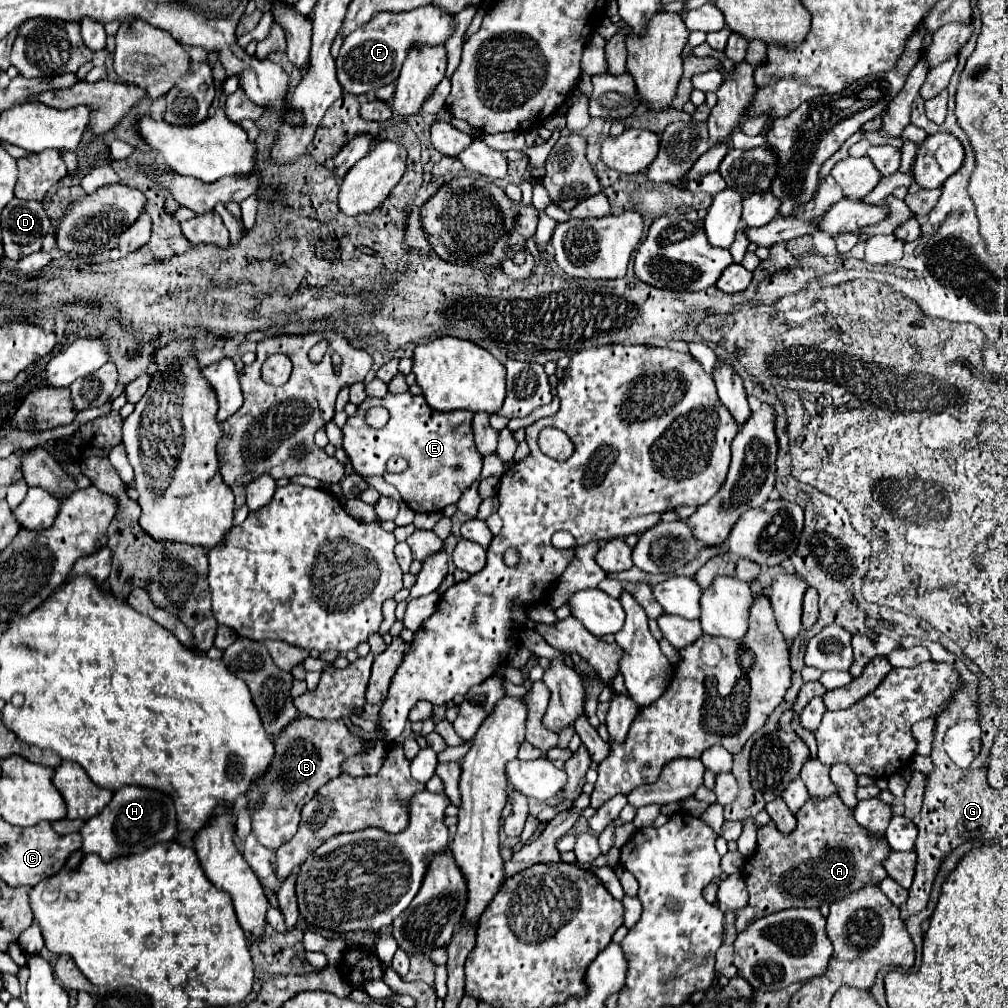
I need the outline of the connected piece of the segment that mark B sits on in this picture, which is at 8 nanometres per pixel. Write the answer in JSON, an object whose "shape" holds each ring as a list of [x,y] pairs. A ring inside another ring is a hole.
{"shape":[[[304,717],[288,725],[274,739],[274,745],[276,745],[276,753],[270,769],[254,783],[254,787],[246,795],[250,807],[262,805],[252,813],[252,831],[256,839],[272,851],[276,851],[282,843],[294,837],[300,823],[302,807],[314,797],[314,793],[322,785],[338,777],[340,763],[346,757],[362,751],[366,743],[354,737],[342,719],[314,721],[310,717]]]}

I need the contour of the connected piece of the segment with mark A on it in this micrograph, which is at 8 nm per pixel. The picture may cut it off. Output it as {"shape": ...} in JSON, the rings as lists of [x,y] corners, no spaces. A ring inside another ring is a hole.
{"shape":[[[830,797],[830,799],[822,801],[822,803],[814,803],[814,801],[810,799],[810,801],[806,801],[806,805],[798,811],[798,825],[796,825],[796,829],[794,829],[790,835],[784,837],[784,835],[774,827],[774,823],[768,823],[766,827],[762,827],[762,829],[758,831],[758,847],[756,847],[754,855],[750,855],[750,857],[746,859],[746,863],[744,863],[744,867],[742,867],[742,877],[744,877],[744,881],[746,881],[746,889],[748,889],[748,893],[750,893],[750,901],[748,901],[748,905],[746,905],[742,911],[738,911],[738,915],[736,915],[736,929],[738,929],[738,931],[744,931],[750,923],[754,923],[754,919],[762,919],[764,915],[770,915],[770,913],[776,913],[776,911],[782,911],[782,909],[792,909],[792,907],[820,907],[822,903],[834,903],[834,901],[842,899],[844,895],[852,893],[854,889],[864,887],[864,885],[880,885],[880,881],[886,879],[886,871],[884,871],[884,867],[882,867],[882,861],[886,859],[888,853],[890,853],[888,843],[886,843],[886,841],[880,841],[880,843],[878,843],[878,841],[868,839],[866,829],[862,829],[862,827],[854,821],[854,815],[848,811],[848,807],[842,803],[842,799]]]}

